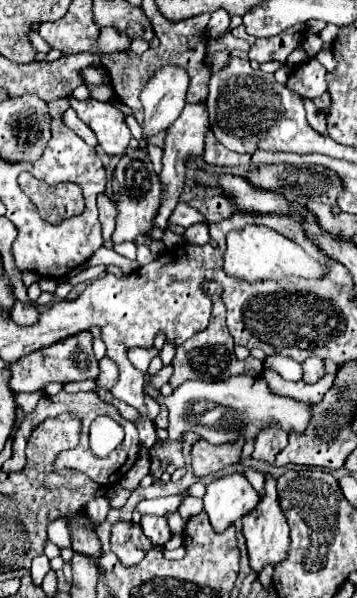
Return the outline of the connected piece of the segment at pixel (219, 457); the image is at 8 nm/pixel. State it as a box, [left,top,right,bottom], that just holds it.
[191,440,243,478]

